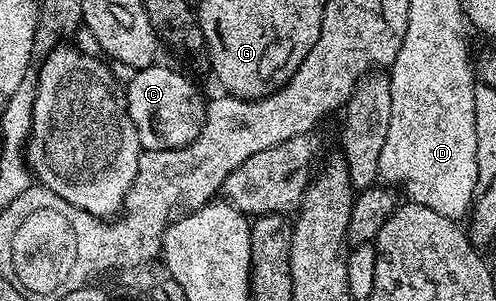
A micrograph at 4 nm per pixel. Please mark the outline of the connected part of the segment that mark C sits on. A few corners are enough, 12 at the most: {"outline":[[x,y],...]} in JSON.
{"outline":[[162,63],[127,81],[142,150],[190,145],[206,102]]}

